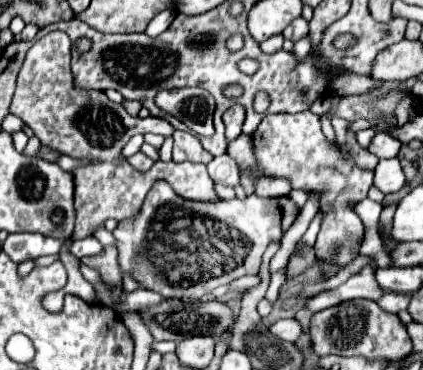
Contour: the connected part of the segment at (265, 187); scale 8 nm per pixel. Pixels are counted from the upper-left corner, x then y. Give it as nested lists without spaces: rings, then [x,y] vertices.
[[[262,178],[256,184],[256,194],[258,196],[266,196],[266,198],[280,198],[280,196],[288,196],[290,192],[290,182],[286,182],[284,178]]]

